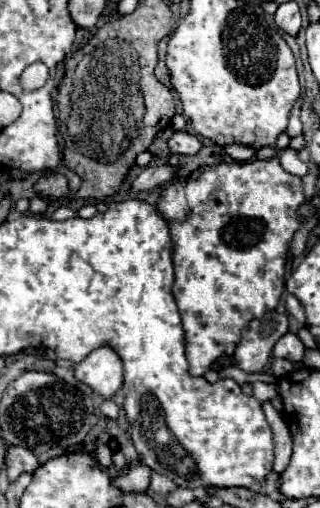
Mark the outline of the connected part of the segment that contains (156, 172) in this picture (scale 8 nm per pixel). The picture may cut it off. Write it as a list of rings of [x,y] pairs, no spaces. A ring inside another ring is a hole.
[[[163,164],[163,166],[147,166],[139,178],[133,182],[133,190],[151,190],[155,186],[161,186],[161,184],[167,184],[175,178],[175,168],[169,166],[169,164]]]

